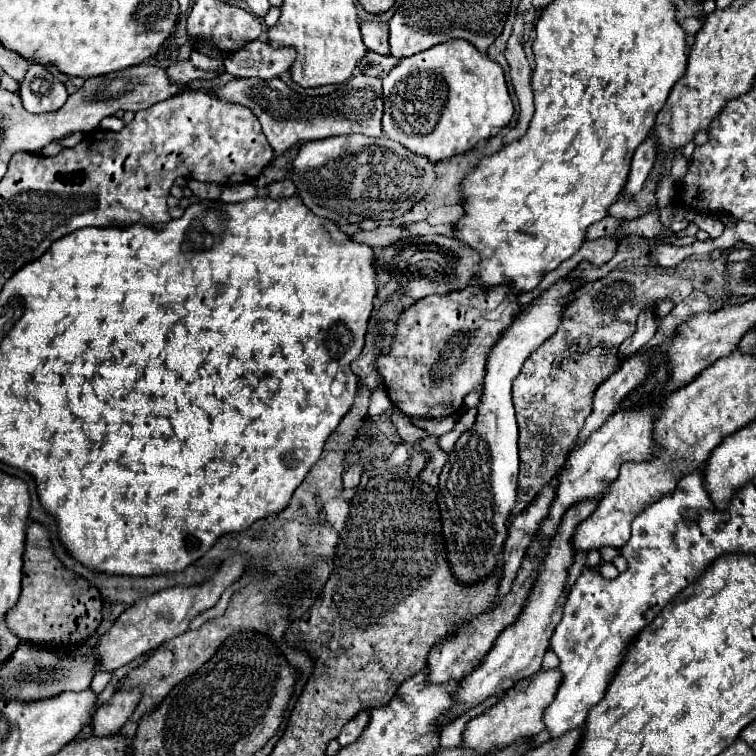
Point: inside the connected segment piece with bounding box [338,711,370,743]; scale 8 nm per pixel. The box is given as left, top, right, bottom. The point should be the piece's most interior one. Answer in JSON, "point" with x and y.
{"point":[353,729]}

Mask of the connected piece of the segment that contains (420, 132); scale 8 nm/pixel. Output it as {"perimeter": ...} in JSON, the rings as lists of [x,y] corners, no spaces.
{"perimeter":[[[462,39],[440,43],[430,47],[426,53],[402,59],[382,79],[382,93],[384,93],[384,117],[382,117],[384,133],[390,139],[404,145],[406,149],[432,157],[432,161],[440,161],[470,151],[472,147],[476,147],[478,141],[494,137],[514,117],[514,105],[508,93],[502,67]]]}

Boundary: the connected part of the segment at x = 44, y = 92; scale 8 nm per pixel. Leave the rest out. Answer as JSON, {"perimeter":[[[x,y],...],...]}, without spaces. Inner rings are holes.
{"perimeter":[[[30,67],[20,87],[20,95],[30,113],[46,113],[60,109],[66,103],[68,91],[46,67]]]}

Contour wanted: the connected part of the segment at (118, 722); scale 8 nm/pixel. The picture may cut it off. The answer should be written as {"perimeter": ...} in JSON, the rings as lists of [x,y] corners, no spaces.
{"perimeter":[[[134,689],[134,691],[118,691],[110,701],[100,705],[92,721],[94,737],[116,735],[130,717],[130,713],[134,711],[138,701],[140,701],[140,691]]]}

